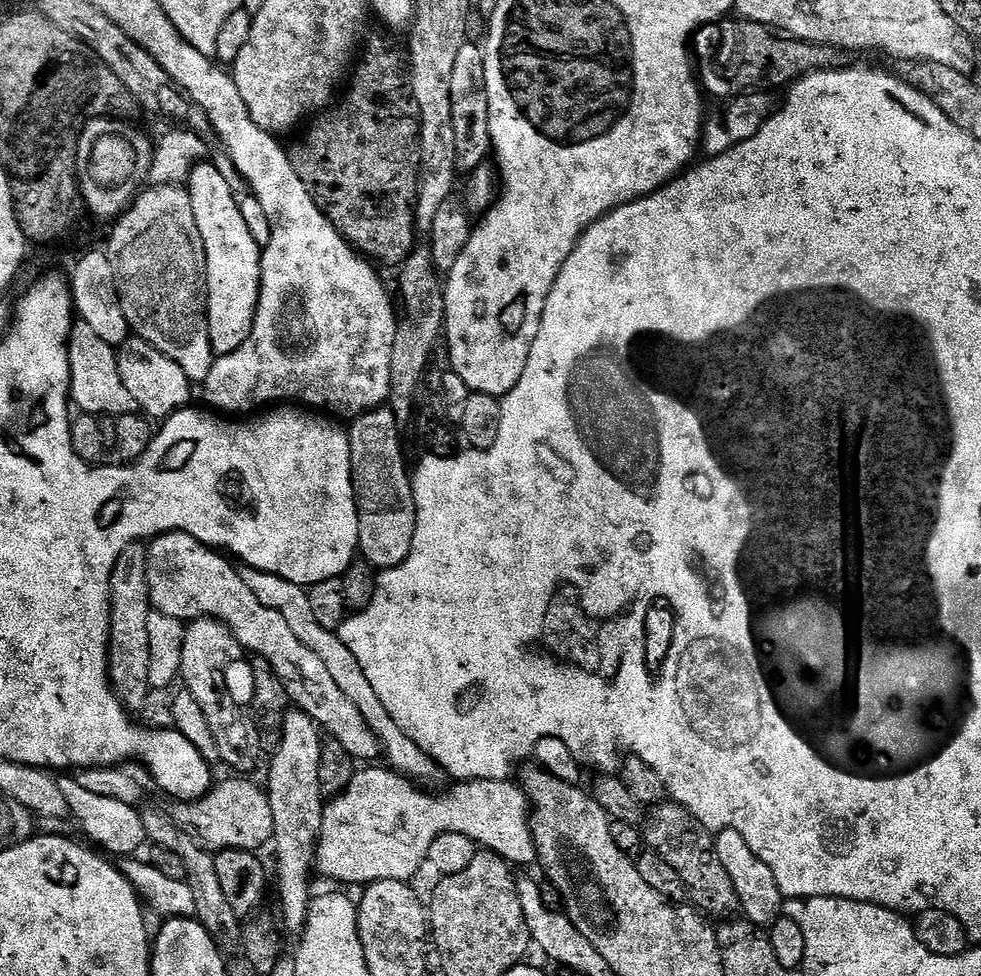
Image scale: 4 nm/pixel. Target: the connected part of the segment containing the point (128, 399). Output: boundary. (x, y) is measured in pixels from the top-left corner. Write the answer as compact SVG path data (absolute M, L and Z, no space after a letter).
M83 322L77 323L72 329L72 339L68 342L68 357L70 358L70 382L72 391L70 400L80 407L81 413L90 416L112 415L125 416L137 411L134 397L122 382L122 374L118 374L117 349L113 345L102 342L90 326Z

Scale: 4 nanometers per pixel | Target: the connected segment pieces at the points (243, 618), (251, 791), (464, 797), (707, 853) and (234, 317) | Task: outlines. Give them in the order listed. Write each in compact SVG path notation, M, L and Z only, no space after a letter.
M185 532L167 533L167 540L168 556L153 555L150 560L150 588L154 593L153 609L170 618L185 622L201 620L204 616L220 621L231 630L241 649L248 651L249 648L252 656L261 656L266 658L266 662L270 662L270 666L286 686L295 707L309 716L311 720L315 720L321 729L327 732L328 728L327 735L331 739L342 742L342 746L346 746L346 750L352 755L353 760L357 762L375 761L372 759L376 755L378 757L381 755L382 745L380 739L372 733L370 726L362 718L358 706L354 706L354 702L350 702L350 698L346 698L346 694L342 694L342 690L334 683L334 678L330 678L326 665L318 659L318 654L314 654L314 650L310 650L310 646L302 646L302 642L298 642L298 637L290 631L290 626L286 626L282 614L278 614L278 610L270 610L266 606L262 606L262 602L258 602L258 598L254 598L250 586L246 586L246 582L242 582L237 565L227 555L221 554L215 548L208 548L202 542L198 542L198 538Z
M236 778L240 780L224 780L213 783L212 789L202 798L191 802L180 802L175 805L176 809L171 809L170 815L172 821L190 838L194 838L209 852L215 854L225 852L226 850L246 850L247 852L256 852L264 843L271 841L275 837L274 810L270 804L270 798L263 787L251 784L248 778Z
M376 766L361 767L344 793L335 797L324 809L324 821L314 857L314 868L319 875L321 872L328 880L359 886L367 886L379 880L411 881L411 876L418 875L420 867L428 864L434 838L442 838L442 834L447 832L466 834L466 838L473 840L481 849L501 856L513 866L537 863L528 795L519 783L511 779L466 780L453 783L452 792L431 796L407 776L401 776L387 766L372 767Z
M675 802L651 805L643 819L642 831L645 845L662 858L666 858L666 862L670 862L674 870L678 870L678 878L682 878L685 893L690 900L692 896L691 903L701 913L709 917L727 917L737 911L738 901L734 882L730 874L726 874L722 858L718 858L713 833L701 826L694 818L694 814L690 814L690 810Z
M207 162L196 163L192 171L188 173L186 187L190 194L190 202L194 210L194 222L198 226L198 234L202 234L204 253L206 254L206 266L208 275L206 277L206 291L208 294L208 329L210 330L210 346L216 356L225 356L246 338L250 338L250 330L254 326L256 307L260 301L260 257L262 246L254 242L254 238L242 219L242 210L238 210L236 201L237 193L232 192L232 184L215 168Z

